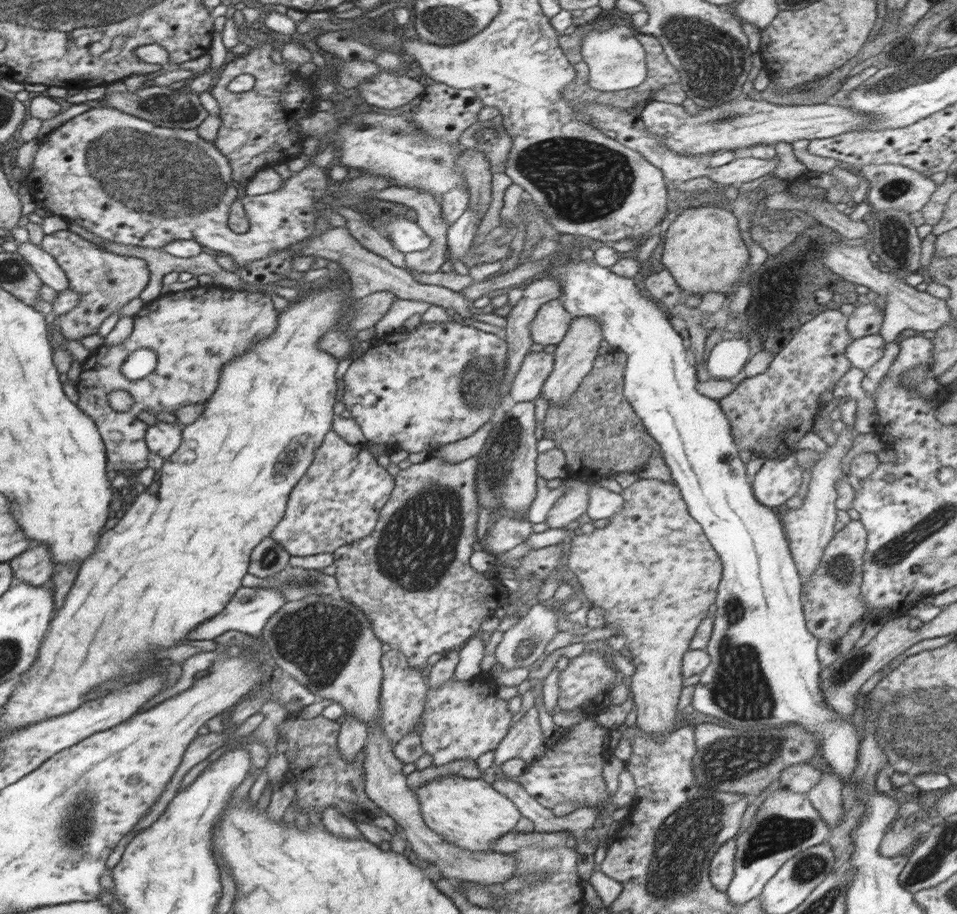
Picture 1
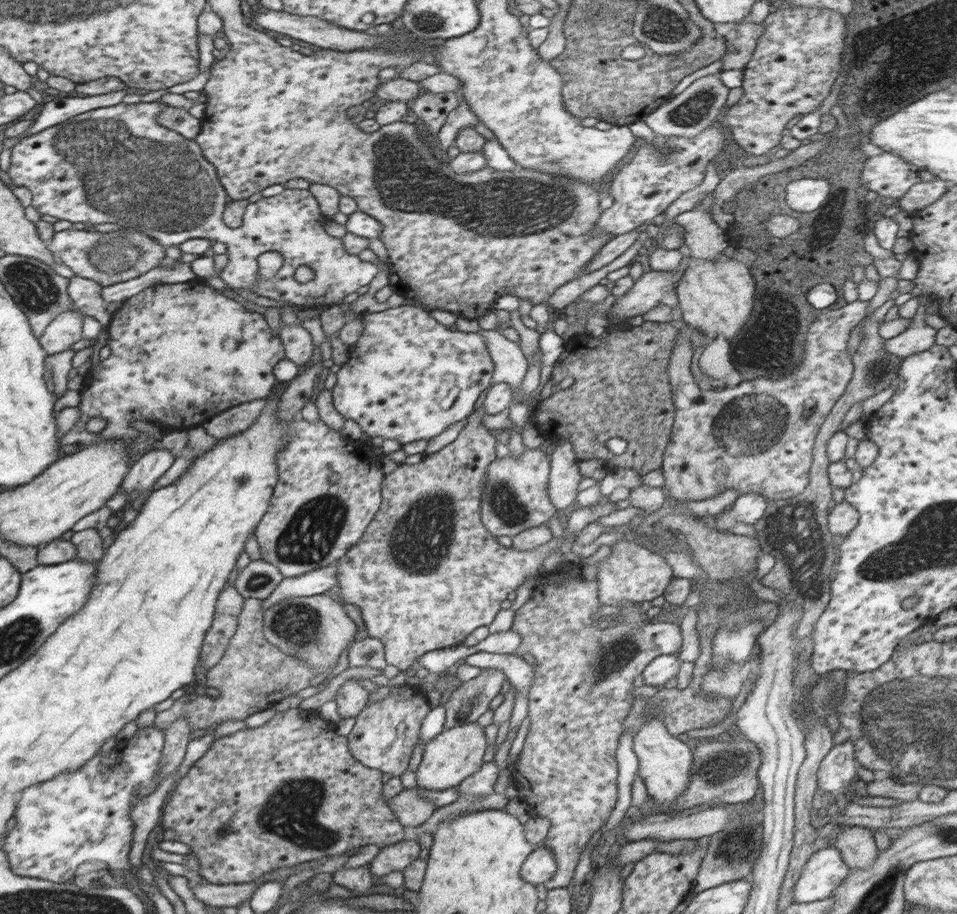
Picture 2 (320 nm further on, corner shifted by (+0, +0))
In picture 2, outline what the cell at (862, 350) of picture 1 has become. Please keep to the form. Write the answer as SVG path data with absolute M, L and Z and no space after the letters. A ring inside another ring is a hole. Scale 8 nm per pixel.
M918 295L920 306L918 313L912 319L912 325L891 340L885 340L885 349L896 356L906 358L907 356L918 354L928 350L935 345L938 330L931 328L925 323L926 304L929 300L928 295Z

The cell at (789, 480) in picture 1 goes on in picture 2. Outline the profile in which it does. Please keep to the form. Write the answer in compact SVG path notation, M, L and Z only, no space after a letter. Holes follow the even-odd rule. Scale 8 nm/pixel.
M749 492L739 495L731 510L716 516L714 518L716 522L710 528L730 533L738 522L754 526L755 522L764 516L769 504L770 500L761 494Z

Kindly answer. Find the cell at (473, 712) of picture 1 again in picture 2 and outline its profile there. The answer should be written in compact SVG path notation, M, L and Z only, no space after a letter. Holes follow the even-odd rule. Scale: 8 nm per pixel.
M475 722L443 729L438 737L425 744L422 762L416 770L417 786L433 791L457 787L472 774L478 773L480 767L484 765L484 754L486 754L487 747L485 730Z

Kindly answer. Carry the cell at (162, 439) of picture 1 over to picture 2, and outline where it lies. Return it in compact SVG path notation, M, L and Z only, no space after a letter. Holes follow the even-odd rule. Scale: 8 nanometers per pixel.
M165 448L148 451L129 468L123 492L128 496L132 496L137 490L144 492L137 496L139 503L152 491L155 482L172 466L175 458L176 455Z

